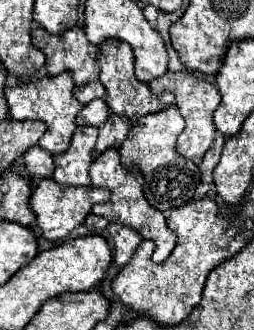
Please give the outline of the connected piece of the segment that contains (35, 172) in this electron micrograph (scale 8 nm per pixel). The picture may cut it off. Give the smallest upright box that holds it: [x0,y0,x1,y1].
[25,145,53,177]

